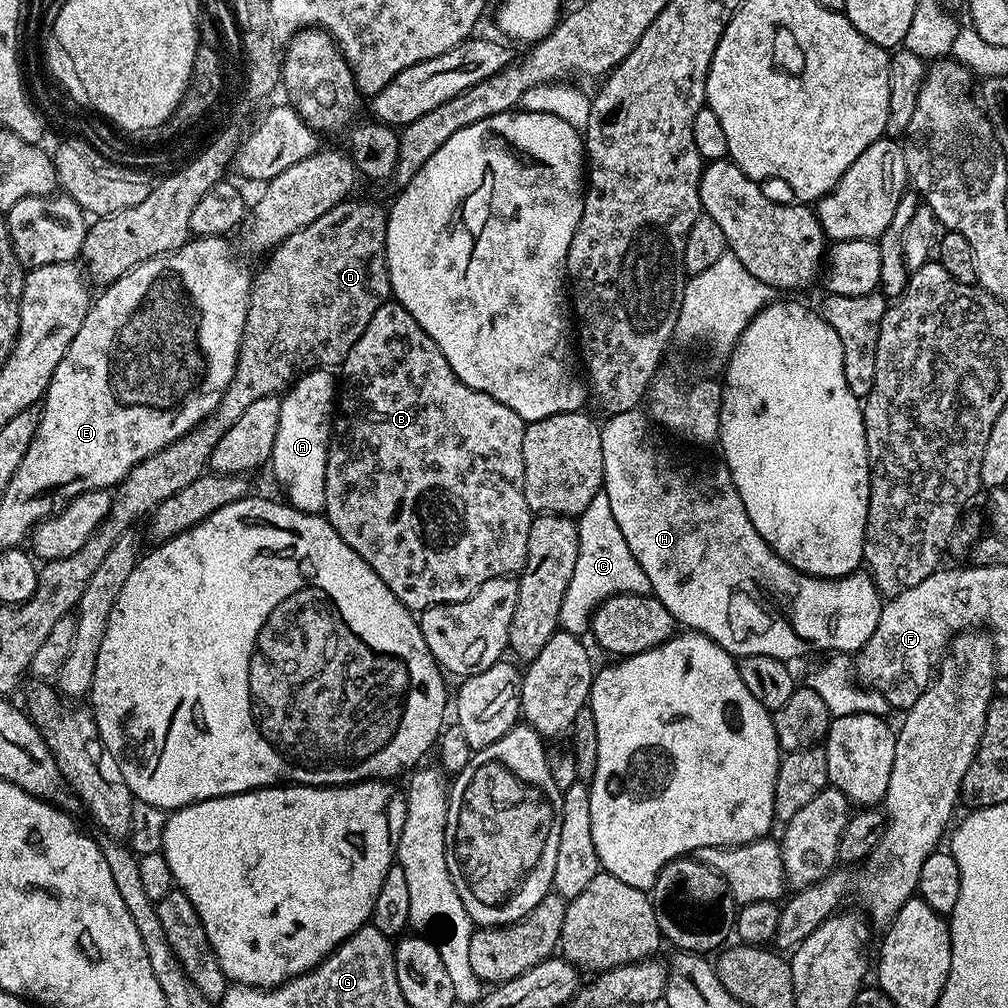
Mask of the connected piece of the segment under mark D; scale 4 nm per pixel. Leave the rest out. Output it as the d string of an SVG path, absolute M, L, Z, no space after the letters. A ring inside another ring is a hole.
M341 202L334 205L329 212L322 214L301 232L290 234L289 237L271 250L268 256L270 257L268 265L257 274L256 281L253 284L251 281L248 294L248 313L240 334L240 349L236 355L236 368L233 370L226 390L220 395L219 403L200 422L204 428L204 438L216 438L216 436L226 434L226 430L230 430L230 426L234 426L234 422L238 422L238 418L242 418L242 414L246 414L246 406L258 402L258 398L280 396L281 393L296 383L301 374L320 369L332 370L335 369L335 364L336 367L343 365L344 360L350 354L350 350L358 342L358 338L362 338L366 326L370 326L370 318L374 318L374 314L382 305L389 303L392 284L388 281L388 257L384 254L386 234L388 233L388 218L385 209L383 207L380 209L376 204L348 203Z

